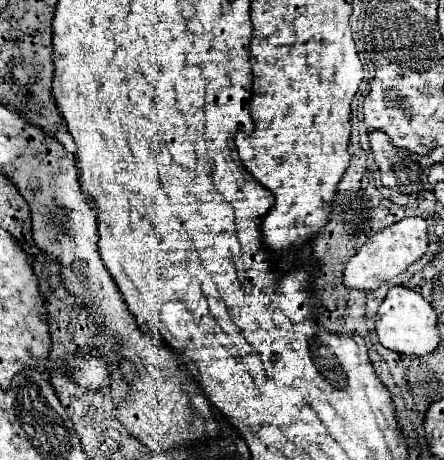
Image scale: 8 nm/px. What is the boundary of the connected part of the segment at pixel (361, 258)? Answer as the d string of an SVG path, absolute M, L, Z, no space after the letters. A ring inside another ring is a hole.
M406 217L396 221L380 231L376 231L354 257L348 259L344 267L344 285L360 291L378 289L384 281L390 281L398 273L402 273L410 263L420 259L426 253L428 237L426 237L426 221L422 217Z

